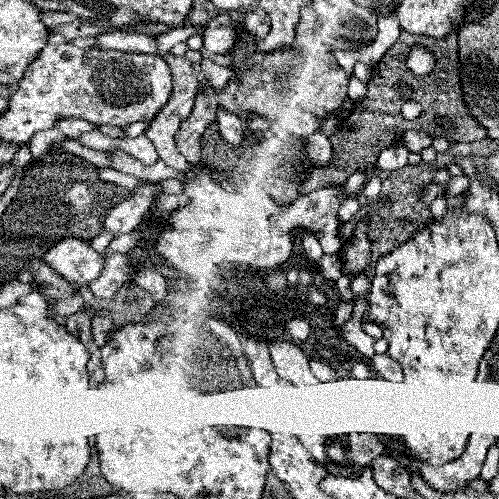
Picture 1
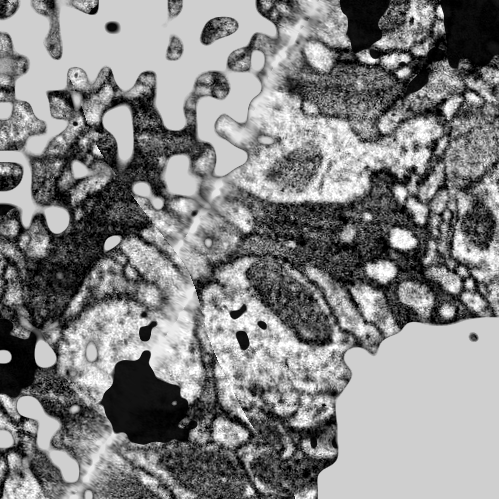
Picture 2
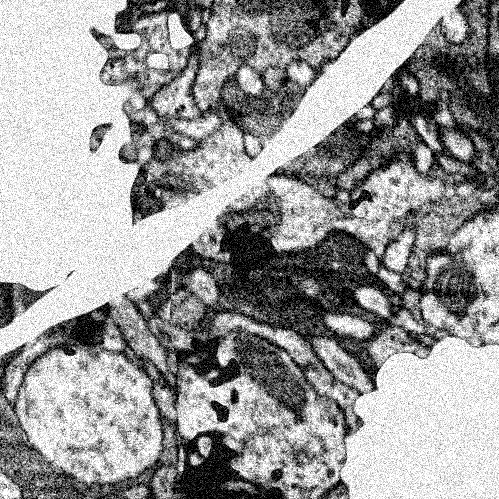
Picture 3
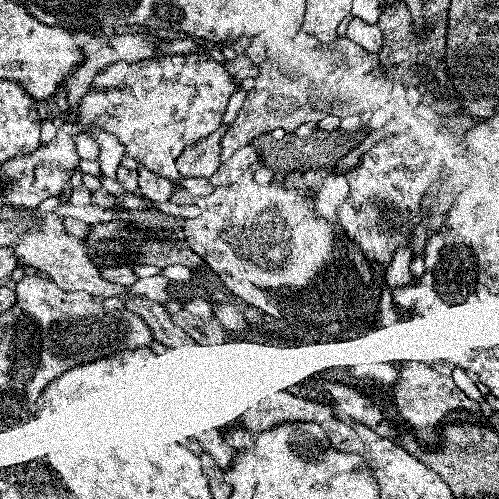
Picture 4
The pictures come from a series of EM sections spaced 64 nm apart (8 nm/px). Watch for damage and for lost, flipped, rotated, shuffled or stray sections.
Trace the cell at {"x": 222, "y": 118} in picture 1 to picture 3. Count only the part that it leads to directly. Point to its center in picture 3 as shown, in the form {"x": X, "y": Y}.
{"x": 248, "y": 80}

